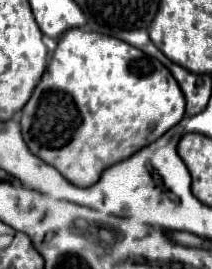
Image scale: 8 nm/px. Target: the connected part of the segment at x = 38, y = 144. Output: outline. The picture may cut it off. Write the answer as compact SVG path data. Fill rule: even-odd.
M71 29L61 35L43 79L23 107L21 129L33 155L59 169L73 185L89 187L107 167L157 141L183 115L183 93L157 59L121 39Z

